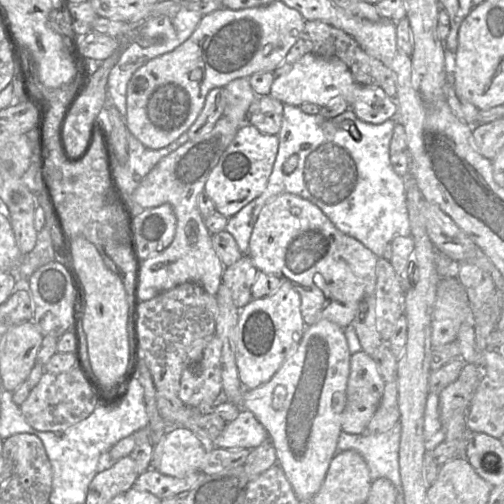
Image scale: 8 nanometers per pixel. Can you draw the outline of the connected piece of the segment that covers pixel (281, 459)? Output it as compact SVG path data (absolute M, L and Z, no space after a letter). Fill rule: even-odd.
M321 319L306 327L298 346L267 383L243 390L239 407L253 412L266 429L276 449L277 463L299 499L312 500L337 454L350 358L343 329L328 319Z

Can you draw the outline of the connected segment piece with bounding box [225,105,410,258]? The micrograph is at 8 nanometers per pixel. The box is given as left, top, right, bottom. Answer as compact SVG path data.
M284 105L281 128L277 134L279 138L279 148L273 166L273 171L269 177L267 188L260 196L244 206L237 214L230 217L225 229L233 235L242 254L248 254L250 237L262 208L268 202L274 200L283 193L292 193L298 195L317 205L341 232L360 241L366 248L372 251L379 258L383 258L383 254L387 246L395 237L410 236L410 222L406 202L406 184L404 179L394 171L390 162L390 142L396 123L397 122L391 119L388 119L381 124L367 123L360 120L350 108L338 116L326 117L322 114L310 115L304 113L298 106Z

